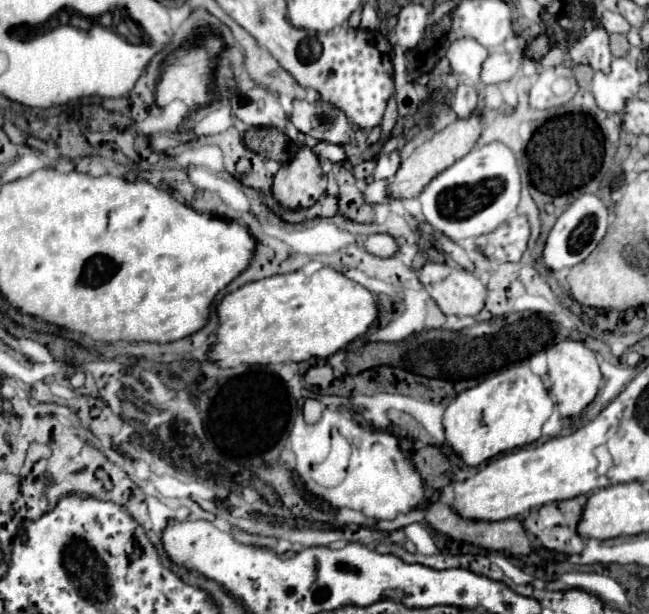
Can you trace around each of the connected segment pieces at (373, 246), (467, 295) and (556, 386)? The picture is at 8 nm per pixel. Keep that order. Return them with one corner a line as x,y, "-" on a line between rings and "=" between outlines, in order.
382,233
368,235
364,239
364,249
372,255
378,255
378,257
392,257
398,251
394,239
390,235
382,235
=
426,263
420,281
444,315
478,315
486,303
482,281
454,263
=
562,341
548,349
548,377
552,381
552,397
556,401
558,411
564,417
578,415
598,393
602,383
600,365
596,359
596,353
588,349
580,341

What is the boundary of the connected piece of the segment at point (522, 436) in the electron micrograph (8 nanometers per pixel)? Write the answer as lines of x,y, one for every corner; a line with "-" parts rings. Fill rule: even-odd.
516,365
454,397
444,413
444,431
448,443
466,465
480,465
500,453
538,441
542,425
552,411
554,401
542,379
524,365

